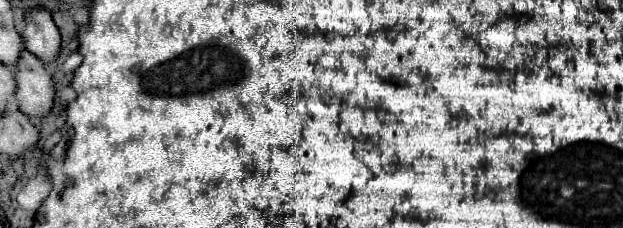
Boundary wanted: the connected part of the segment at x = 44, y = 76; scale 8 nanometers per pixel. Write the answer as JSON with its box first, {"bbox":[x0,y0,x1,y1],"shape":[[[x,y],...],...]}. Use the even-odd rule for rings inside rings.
{"bbox":[16,52,56,120],"shape":[[[22,52],[16,66],[16,102],[20,112],[32,120],[42,120],[50,114],[56,96],[56,84],[44,64],[30,52]]]}

